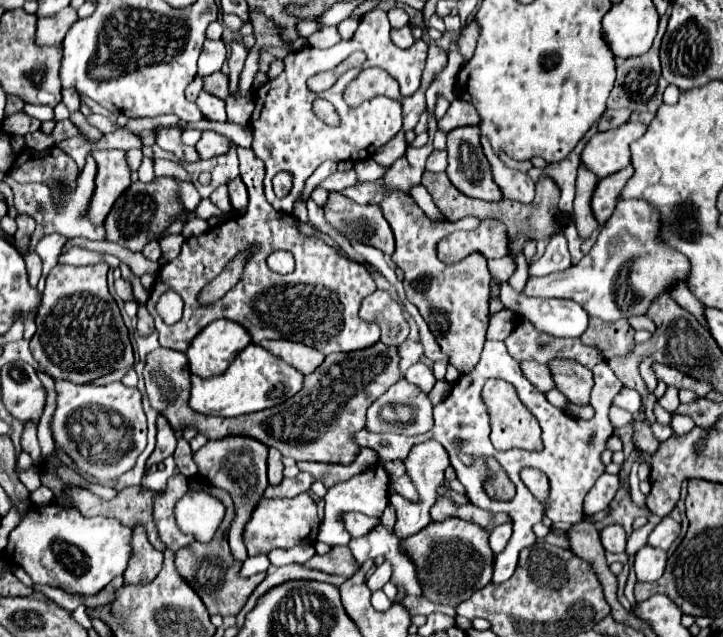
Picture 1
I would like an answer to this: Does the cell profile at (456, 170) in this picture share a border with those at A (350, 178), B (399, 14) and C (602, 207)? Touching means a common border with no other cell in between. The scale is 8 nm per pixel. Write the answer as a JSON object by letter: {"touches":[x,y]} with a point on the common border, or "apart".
{"A":"apart","B":"apart","C":"apart"}

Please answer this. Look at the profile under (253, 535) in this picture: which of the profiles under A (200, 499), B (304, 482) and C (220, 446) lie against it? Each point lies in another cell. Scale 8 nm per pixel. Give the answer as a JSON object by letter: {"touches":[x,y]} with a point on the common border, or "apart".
{"A":"apart","B":{"touches":[284,497]},"C":{"touches":[243,528]}}

